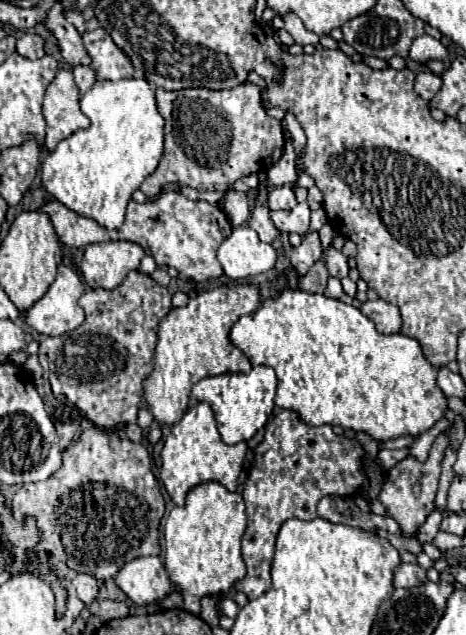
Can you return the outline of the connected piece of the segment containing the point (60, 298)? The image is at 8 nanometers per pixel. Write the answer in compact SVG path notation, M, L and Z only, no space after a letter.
M59 265L57 279L51 283L49 291L25 313L25 323L29 327L33 327L35 331L39 331L41 335L49 335L49 337L57 337L57 335L75 331L85 321L85 311L77 303L81 295L83 295L83 283L81 283L77 271L67 265Z

